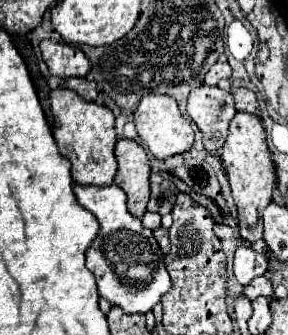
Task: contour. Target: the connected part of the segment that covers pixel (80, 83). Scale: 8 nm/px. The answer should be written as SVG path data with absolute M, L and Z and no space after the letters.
M71 78L71 80L65 80L63 86L75 90L79 96L83 96L83 98L87 98L87 100L95 100L97 94L99 94L95 82L89 82L87 78Z

